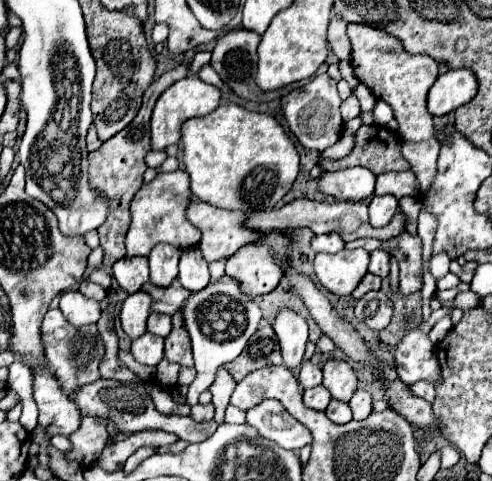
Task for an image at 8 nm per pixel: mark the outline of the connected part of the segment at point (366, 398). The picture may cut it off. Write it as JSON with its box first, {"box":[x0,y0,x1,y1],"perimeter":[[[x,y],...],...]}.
{"box":[348,391,372,421],"perimeter":[[[356,391],[348,405],[350,405],[352,413],[354,413],[354,419],[362,421],[372,413],[372,395],[368,391]]]}

